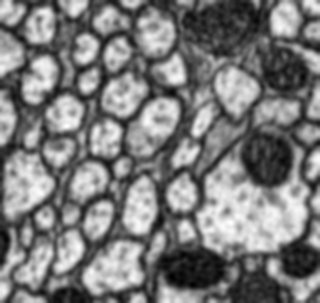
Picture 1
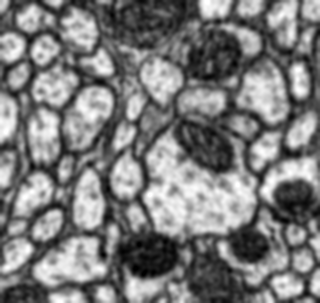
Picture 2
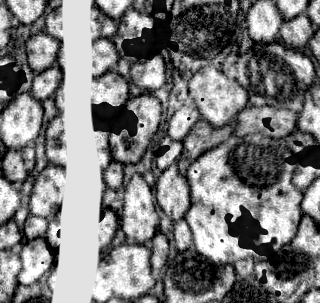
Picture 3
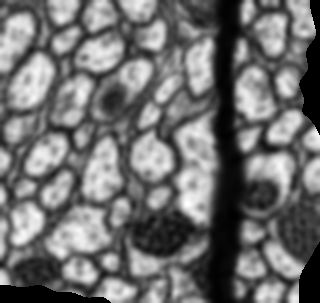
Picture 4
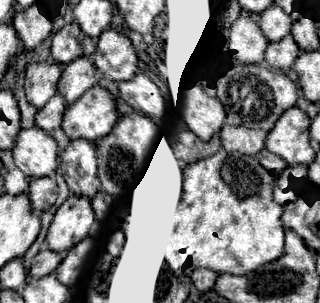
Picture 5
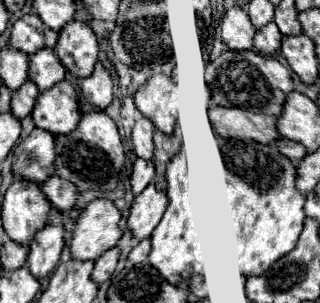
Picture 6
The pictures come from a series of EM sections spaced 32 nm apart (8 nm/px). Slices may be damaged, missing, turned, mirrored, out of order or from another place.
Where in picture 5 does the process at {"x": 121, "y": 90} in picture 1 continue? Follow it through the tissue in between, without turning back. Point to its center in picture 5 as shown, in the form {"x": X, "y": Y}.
{"x": 91, "y": 117}

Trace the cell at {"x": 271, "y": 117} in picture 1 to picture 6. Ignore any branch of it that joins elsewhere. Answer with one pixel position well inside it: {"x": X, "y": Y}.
{"x": 231, "y": 124}

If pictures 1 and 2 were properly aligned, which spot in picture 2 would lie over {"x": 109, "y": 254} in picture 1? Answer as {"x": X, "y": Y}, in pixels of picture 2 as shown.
{"x": 64, "y": 250}

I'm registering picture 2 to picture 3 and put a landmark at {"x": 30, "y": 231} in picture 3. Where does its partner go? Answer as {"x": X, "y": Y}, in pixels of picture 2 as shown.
{"x": 12, "y": 230}

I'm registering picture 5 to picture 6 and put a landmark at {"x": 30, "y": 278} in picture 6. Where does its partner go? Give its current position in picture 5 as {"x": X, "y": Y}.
{"x": 59, "y": 284}

